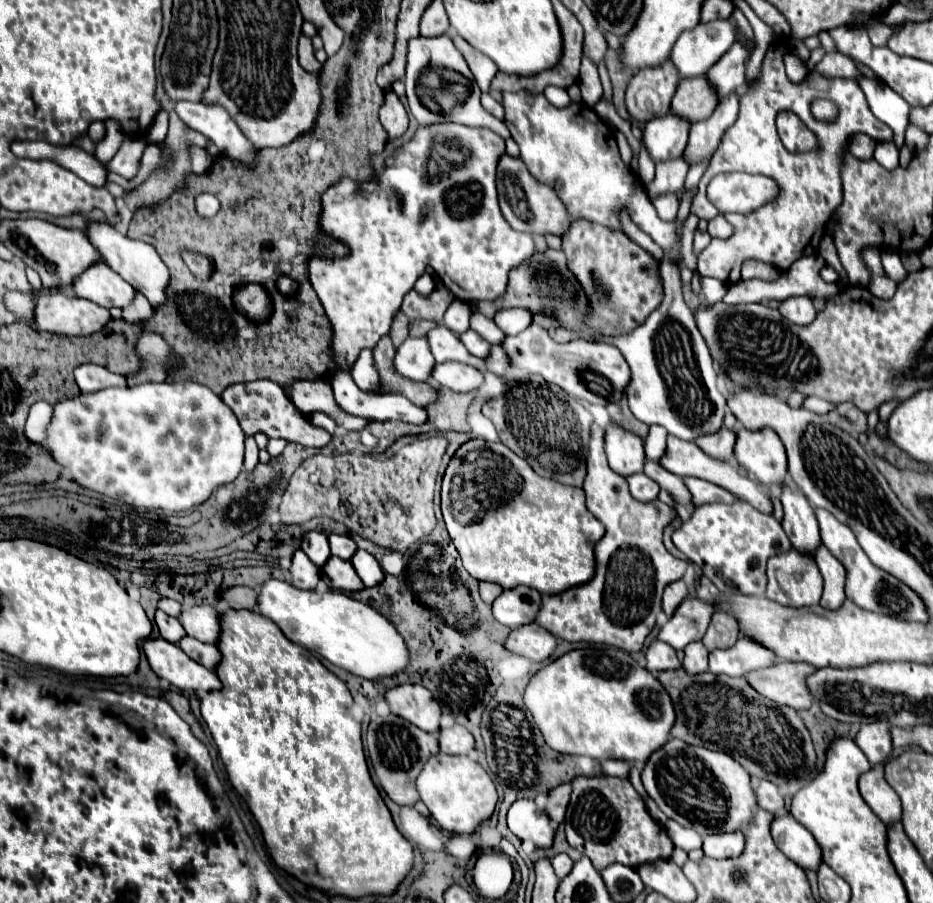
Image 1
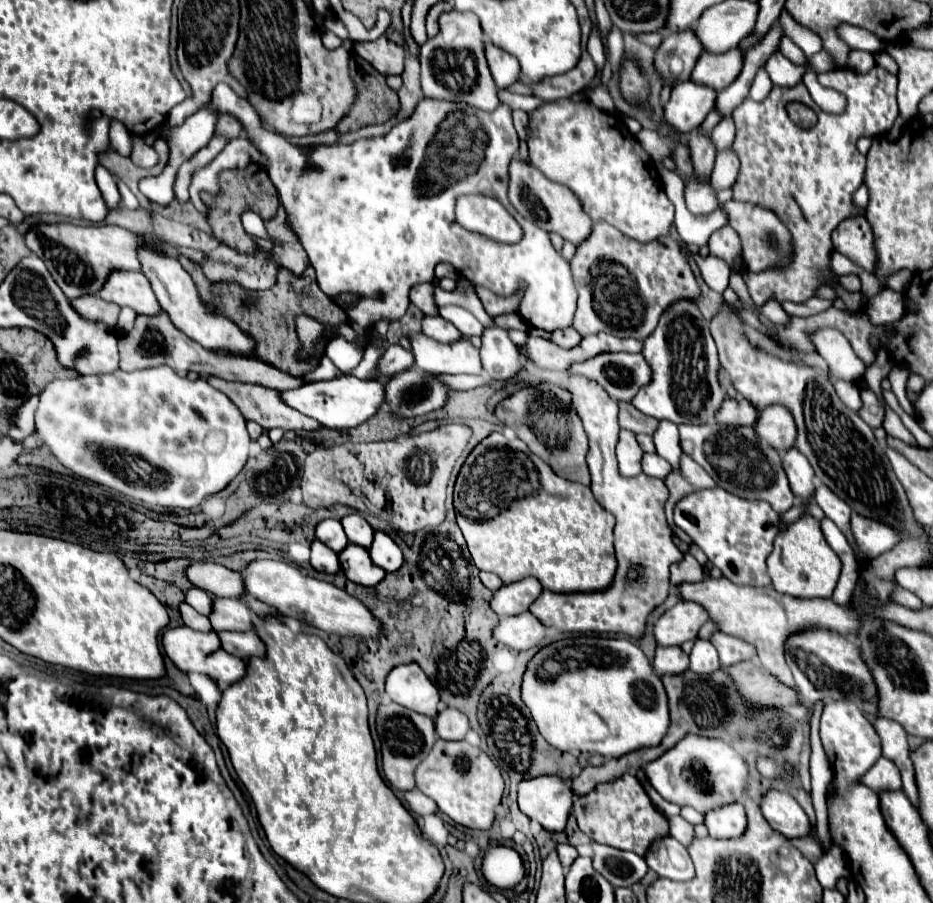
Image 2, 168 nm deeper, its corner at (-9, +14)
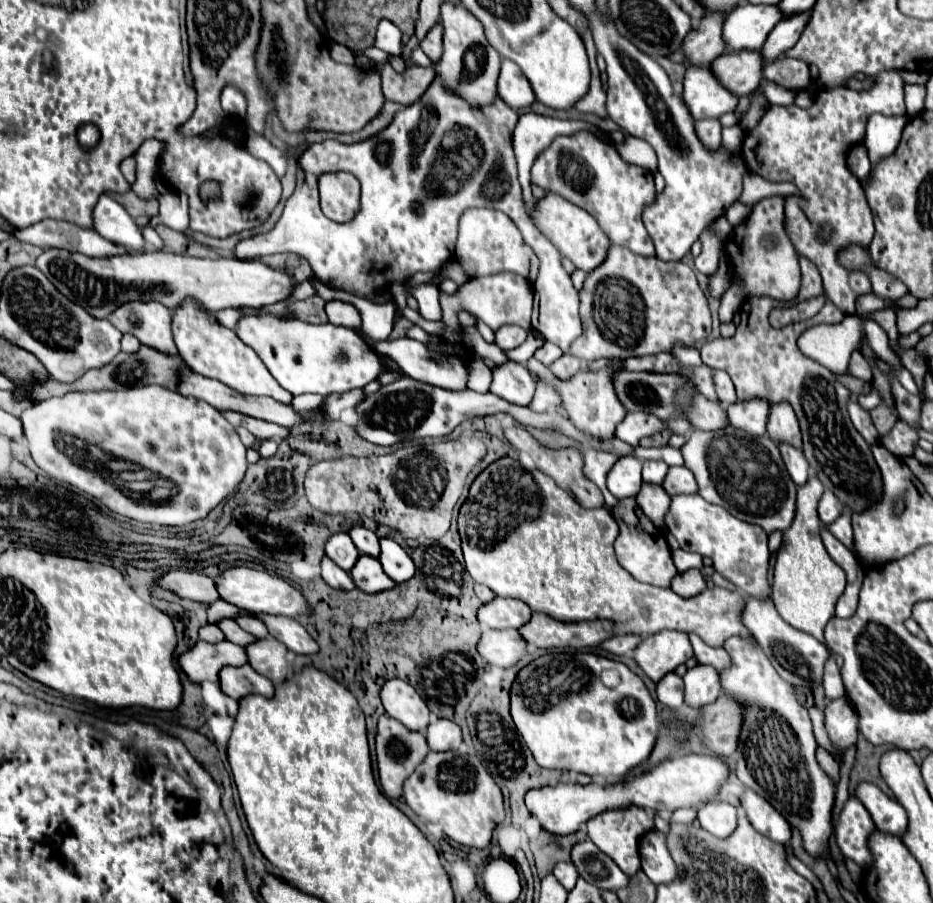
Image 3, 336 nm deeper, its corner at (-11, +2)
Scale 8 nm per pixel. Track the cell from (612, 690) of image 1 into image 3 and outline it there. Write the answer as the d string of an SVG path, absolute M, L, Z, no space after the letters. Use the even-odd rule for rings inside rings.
M549 653L529 663L519 671L511 687L511 715L541 767L573 769L591 777L603 775L601 779L607 779L609 783L619 781L651 755L659 729L657 705L643 679L625 663L595 653ZM603 671L615 671L619 675L619 683L615 687L607 687L601 681Z

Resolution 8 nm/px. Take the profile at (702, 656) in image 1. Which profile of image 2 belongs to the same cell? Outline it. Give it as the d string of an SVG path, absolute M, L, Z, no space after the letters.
M695 641L689 659L691 659L689 671L697 673L697 675L715 673L721 667L719 657L717 657L717 649L713 645L709 645L709 641Z

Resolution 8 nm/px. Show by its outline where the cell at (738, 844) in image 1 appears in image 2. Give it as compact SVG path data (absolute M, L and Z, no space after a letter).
M735 801L735 805L723 805L721 809L711 809L705 813L705 827L709 829L711 837L729 839L743 835L747 825L747 817L743 805Z

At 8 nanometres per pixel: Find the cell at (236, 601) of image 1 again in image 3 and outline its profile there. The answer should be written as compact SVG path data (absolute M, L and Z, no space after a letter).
M171 571L159 579L159 585L163 589L177 593L179 597L199 601L199 603L213 603L221 599L215 581L207 575L193 573L193 571Z

